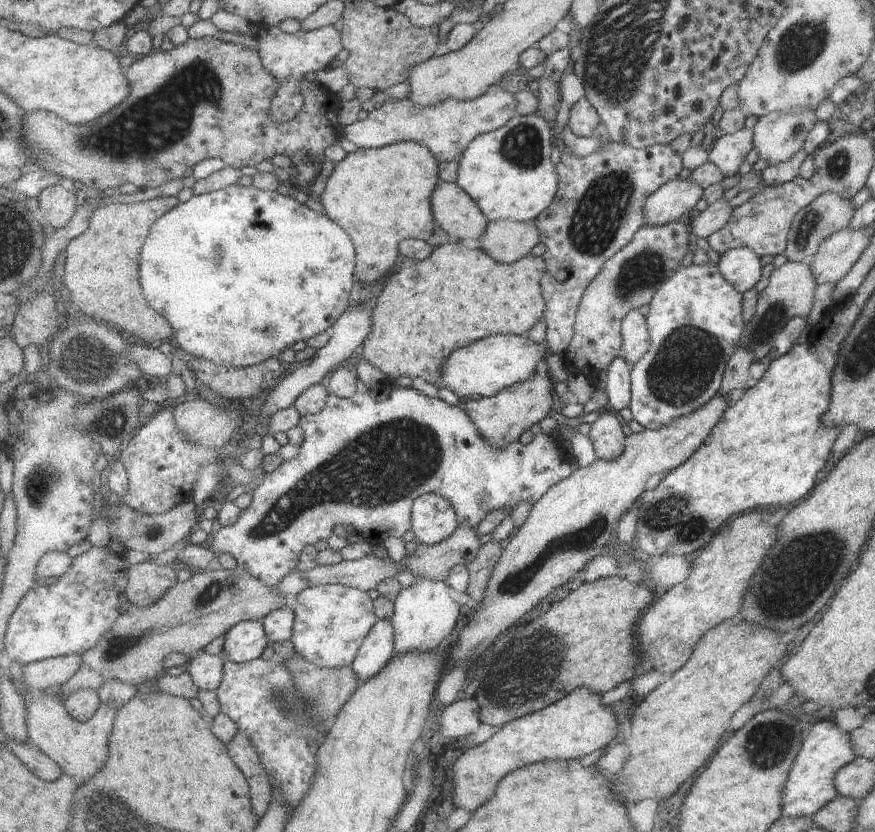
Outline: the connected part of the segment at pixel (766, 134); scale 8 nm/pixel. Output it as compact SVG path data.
M795 108L791 112L772 112L757 119L751 128L751 146L757 152L757 160L762 160L767 167L776 166L791 159L802 148L809 130L816 121L814 110Z

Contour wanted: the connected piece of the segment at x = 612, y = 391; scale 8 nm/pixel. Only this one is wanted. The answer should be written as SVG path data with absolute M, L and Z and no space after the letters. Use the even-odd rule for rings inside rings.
M617 357L607 370L605 390L608 395L608 408L616 413L630 408L632 403L631 367L624 357Z

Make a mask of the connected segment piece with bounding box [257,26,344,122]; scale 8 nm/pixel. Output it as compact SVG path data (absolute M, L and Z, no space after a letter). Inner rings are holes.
M265 26L260 28L257 42L257 50L265 63L265 68L279 80L279 90L272 102L272 114L280 122L293 120L305 106L306 99L302 90L305 74L317 74L319 71L328 70L333 58L344 48L342 34L333 26L297 33L283 32L278 26Z

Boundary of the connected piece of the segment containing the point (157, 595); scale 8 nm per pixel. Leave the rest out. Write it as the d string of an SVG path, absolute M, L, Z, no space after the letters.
M147 560L131 567L125 592L127 603L147 608L157 604L177 584L176 564L161 566Z

